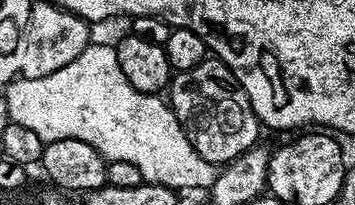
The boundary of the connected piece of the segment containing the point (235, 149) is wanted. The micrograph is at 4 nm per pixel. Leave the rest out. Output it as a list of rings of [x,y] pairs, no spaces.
[[[209,57],[194,65],[194,69],[175,72],[166,95],[190,145],[194,145],[196,152],[206,161],[227,165],[243,151],[257,146],[259,139],[256,138],[262,132],[260,119],[240,88],[240,82],[222,60]]]

